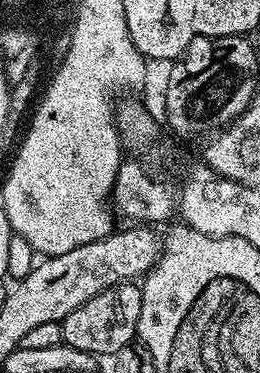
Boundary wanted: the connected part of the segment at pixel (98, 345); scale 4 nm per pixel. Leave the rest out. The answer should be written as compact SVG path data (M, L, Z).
M135 282L119 283L98 297L90 297L86 305L78 305L70 317L60 324L60 338L66 345L74 349L82 349L97 357L114 357L125 345L137 338L136 326L142 313L142 293Z

